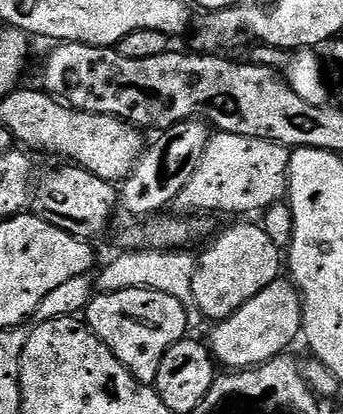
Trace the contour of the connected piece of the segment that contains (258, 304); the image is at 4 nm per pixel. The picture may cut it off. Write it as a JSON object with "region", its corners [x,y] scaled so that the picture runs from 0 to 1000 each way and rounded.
{"region":[[[808,676],[764,696],[741,725],[706,734],[694,754],[627,780],[618,809],[601,816],[621,867],[668,896],[726,894],[790,865],[819,862],[860,816],[872,819],[886,785],[886,744],[875,703],[840,676]]]}

